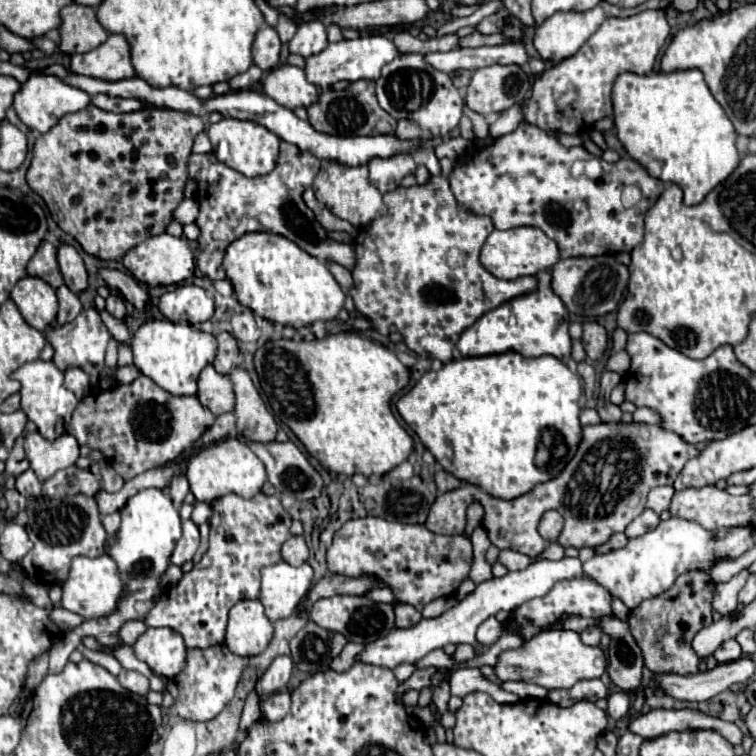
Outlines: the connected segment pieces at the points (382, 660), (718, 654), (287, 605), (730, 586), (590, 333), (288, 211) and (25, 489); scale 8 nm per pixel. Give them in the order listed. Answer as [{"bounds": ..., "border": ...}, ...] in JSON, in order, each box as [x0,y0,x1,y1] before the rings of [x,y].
[{"bounds":[358,557,584,669],"border":[[[564,557],[560,561],[536,559],[522,571],[508,571],[504,577],[492,577],[492,579],[476,585],[476,589],[470,595],[466,595],[462,601],[458,601],[452,609],[444,611],[440,617],[422,619],[418,625],[414,625],[410,629],[392,629],[386,637],[382,637],[374,643],[368,643],[366,649],[358,655],[358,661],[394,669],[402,663],[414,663],[414,661],[422,659],[424,655],[428,655],[430,651],[442,649],[448,643],[476,645],[476,629],[484,619],[492,617],[500,611],[510,613],[512,609],[516,609],[520,603],[524,603],[528,599],[544,597],[558,581],[578,579],[582,575],[584,575],[584,571],[582,571],[580,559],[572,559],[572,557]]]},{"bounds":[714,639,742,663],"border":[[[728,639],[724,641],[716,651],[714,651],[714,657],[718,663],[730,663],[730,661],[736,661],[742,657],[742,649],[740,649],[740,643],[736,643],[736,639]]]},{"bounds":[260,561,314,621],"border":[[[284,561],[262,567],[260,603],[270,621],[286,619],[292,615],[300,599],[308,593],[314,571],[308,563],[292,567]]]},{"bounds":[712,569,750,617],"border":[[[742,569],[730,581],[716,585],[714,601],[712,601],[714,611],[718,611],[718,613],[722,613],[726,617],[726,615],[732,615],[738,609],[738,591],[744,587],[744,583],[748,579],[748,573],[750,573],[748,569]]]},{"bounds":[582,323,608,361],"border":[[[584,323],[584,335],[582,335],[582,345],[588,353],[588,359],[596,361],[604,355],[608,347],[608,333],[602,325],[598,323]]]},{"bounds":[188,143,354,279],"border":[[[280,143],[280,157],[272,173],[262,177],[244,177],[242,173],[230,169],[220,163],[212,153],[198,155],[192,153],[188,157],[188,179],[196,179],[198,183],[198,205],[200,213],[196,217],[196,225],[200,229],[198,237],[198,259],[196,267],[210,279],[224,279],[226,273],[222,269],[222,259],[226,247],[240,239],[250,231],[266,231],[278,233],[286,239],[294,241],[312,257],[320,261],[336,261],[346,269],[354,267],[354,249],[348,243],[338,243],[328,237],[324,227],[314,219],[314,213],[302,201],[304,189],[308,189],[320,171],[322,161],[316,159],[310,151],[300,151],[292,143]]]},{"bounds":[16,469,42,497],"border":[[[32,469],[24,471],[20,477],[16,477],[16,489],[20,495],[24,497],[30,497],[30,495],[40,495],[40,489],[42,489],[42,483],[40,479],[36,479],[36,473]]]}]

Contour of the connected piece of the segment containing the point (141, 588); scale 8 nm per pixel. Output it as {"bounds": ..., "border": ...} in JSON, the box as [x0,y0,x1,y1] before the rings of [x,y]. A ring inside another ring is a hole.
{"bounds":[48,489,182,673],"border":[[[146,489],[136,493],[128,499],[124,509],[120,511],[121,523],[116,531],[114,547],[110,549],[110,557],[116,561],[120,579],[124,583],[124,595],[120,595],[120,601],[116,603],[116,609],[98,619],[84,619],[78,627],[74,627],[68,635],[62,635],[49,650],[48,673],[60,673],[66,663],[68,655],[82,643],[84,637],[94,637],[102,647],[116,647],[120,645],[118,631],[126,621],[144,619],[146,613],[152,609],[152,603],[162,593],[162,575],[170,565],[170,555],[174,551],[176,541],[182,535],[180,529],[180,515],[172,505],[170,495],[166,495],[160,489]],[[136,603],[144,603],[144,607],[136,607]]]}

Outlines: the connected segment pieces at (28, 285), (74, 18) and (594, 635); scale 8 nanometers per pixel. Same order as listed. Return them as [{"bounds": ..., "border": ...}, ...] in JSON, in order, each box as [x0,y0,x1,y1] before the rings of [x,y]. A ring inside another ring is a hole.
[{"bounds":[10,277,56,331],"border":[[[40,277],[20,279],[20,283],[16,283],[16,287],[12,289],[10,297],[22,313],[22,317],[38,331],[44,331],[56,319],[56,291]]]},{"bounds":[60,3,108,55],"border":[[[70,3],[62,9],[60,35],[60,51],[66,55],[92,51],[108,39],[108,31],[96,19],[96,9],[78,3]]]},{"bounds":[580,627,602,645],"border":[[[590,627],[590,629],[582,631],[582,633],[580,633],[580,637],[582,637],[582,641],[584,641],[586,645],[600,645],[602,631],[600,631],[598,627]]]}]

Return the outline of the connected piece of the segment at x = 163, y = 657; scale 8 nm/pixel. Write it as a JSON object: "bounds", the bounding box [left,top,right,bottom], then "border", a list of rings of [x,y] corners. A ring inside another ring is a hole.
{"bounds":[134,627,186,677],"border":[[[148,627],[134,645],[134,655],[144,661],[156,675],[176,677],[186,663],[186,645],[178,631],[168,627]]]}

